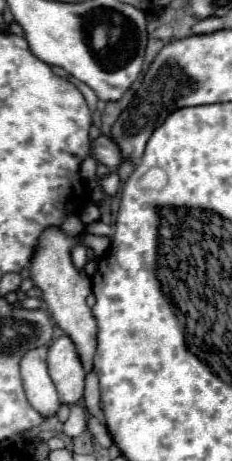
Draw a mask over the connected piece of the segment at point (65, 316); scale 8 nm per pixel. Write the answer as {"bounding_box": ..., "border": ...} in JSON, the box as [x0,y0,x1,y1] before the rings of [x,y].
{"bounding_box":[30,227,98,373],"border":[[[52,227],[38,241],[38,251],[34,253],[34,259],[30,263],[30,273],[32,273],[34,283],[44,293],[46,309],[50,309],[56,325],[74,341],[78,357],[84,365],[84,371],[90,373],[92,371],[92,357],[94,357],[96,345],[98,345],[98,341],[96,341],[98,325],[92,315],[92,309],[86,305],[86,297],[92,293],[92,285],[90,285],[90,277],[86,277],[84,273],[80,273],[72,265],[70,249],[72,249],[72,237],[66,235],[64,231]]]}

